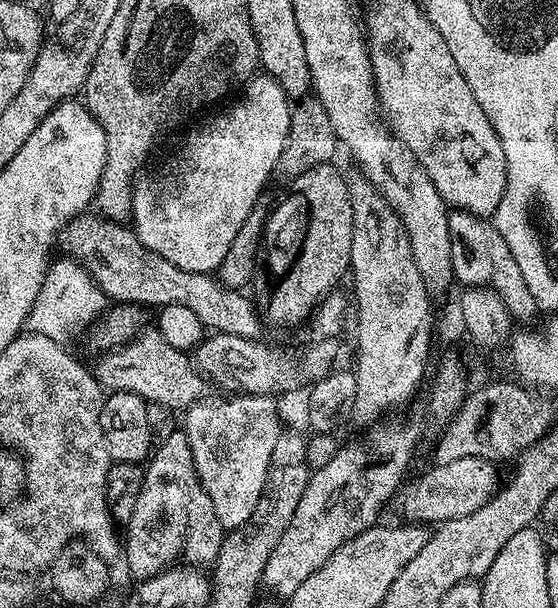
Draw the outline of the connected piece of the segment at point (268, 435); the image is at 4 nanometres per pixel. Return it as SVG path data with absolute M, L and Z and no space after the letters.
M267 394L224 396L221 402L201 400L183 415L182 429L190 440L196 475L225 530L245 523L264 491L270 452L282 429L276 402Z

